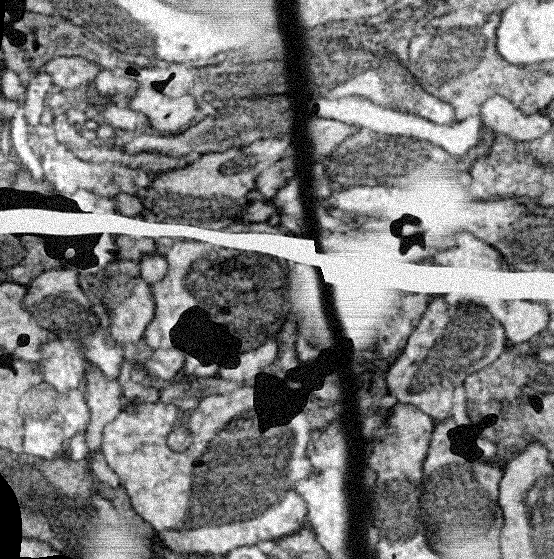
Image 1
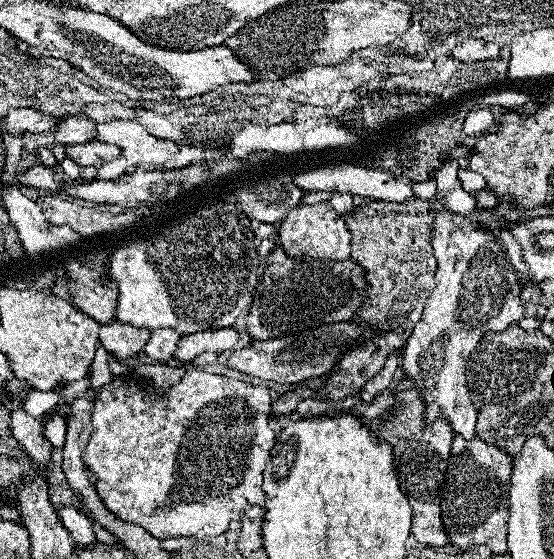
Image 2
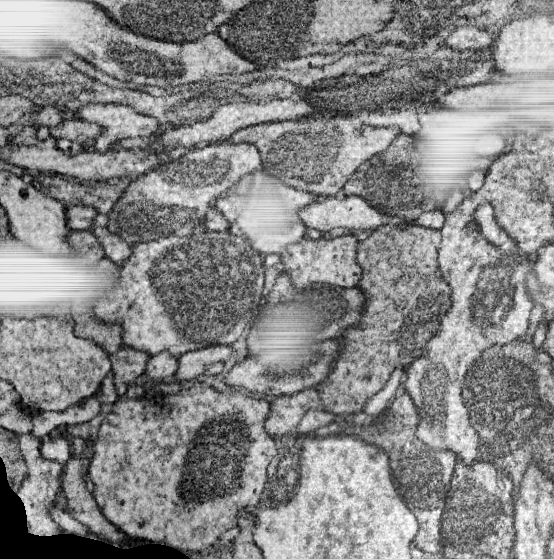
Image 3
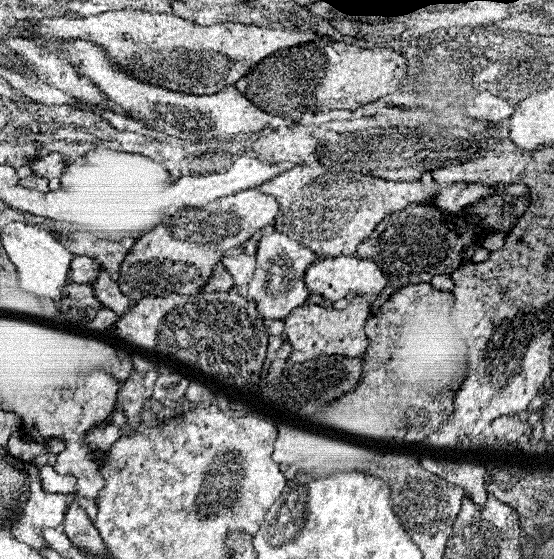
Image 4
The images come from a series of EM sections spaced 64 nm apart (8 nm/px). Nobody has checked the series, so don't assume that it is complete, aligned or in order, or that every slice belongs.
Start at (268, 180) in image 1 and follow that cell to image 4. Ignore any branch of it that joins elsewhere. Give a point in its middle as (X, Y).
(242, 268)

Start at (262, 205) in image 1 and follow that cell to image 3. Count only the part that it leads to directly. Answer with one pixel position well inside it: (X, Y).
(215, 221)

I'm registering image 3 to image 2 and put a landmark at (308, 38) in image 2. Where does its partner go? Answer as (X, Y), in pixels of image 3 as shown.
(303, 26)

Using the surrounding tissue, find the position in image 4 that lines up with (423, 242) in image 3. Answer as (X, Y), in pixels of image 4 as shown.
(435, 305)

